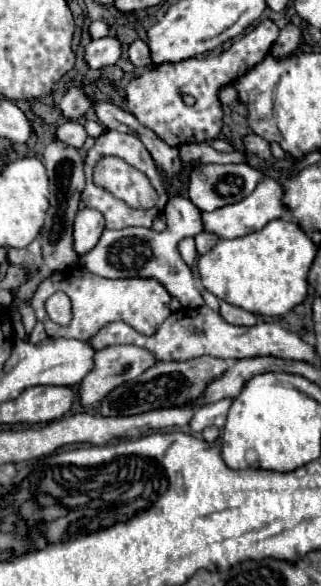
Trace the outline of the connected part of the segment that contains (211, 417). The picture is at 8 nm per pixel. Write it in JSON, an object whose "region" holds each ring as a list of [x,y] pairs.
{"region":[[[221,399],[221,401],[217,401],[217,403],[199,407],[199,409],[195,411],[193,419],[189,421],[191,429],[193,429],[193,431],[199,431],[199,433],[201,433],[205,427],[223,429],[225,417],[227,417],[227,411],[229,411],[229,405],[231,405],[231,399]]]}

